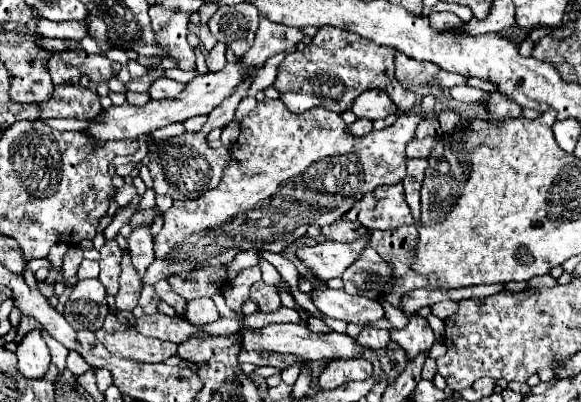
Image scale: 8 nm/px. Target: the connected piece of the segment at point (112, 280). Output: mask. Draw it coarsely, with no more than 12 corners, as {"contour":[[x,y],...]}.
{"contour":[[114,239],[100,249],[100,277],[108,295],[118,293],[122,251]]}

